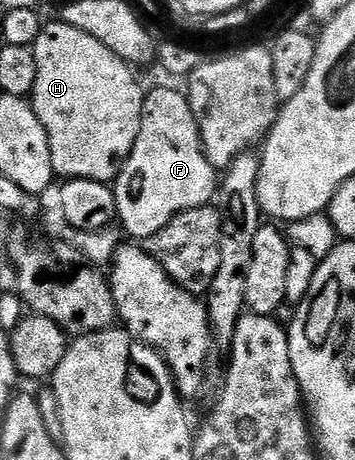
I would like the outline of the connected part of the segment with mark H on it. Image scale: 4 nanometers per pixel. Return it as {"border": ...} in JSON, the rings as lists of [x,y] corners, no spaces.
{"border":[[[60,21],[46,22],[32,48],[37,72],[31,102],[43,129],[47,129],[54,176],[62,180],[90,179],[112,184],[135,145],[135,137],[139,137],[146,88],[141,88],[140,81],[133,76],[134,68],[130,64],[111,53],[103,41],[95,41],[91,33],[75,29],[75,25]]]}

